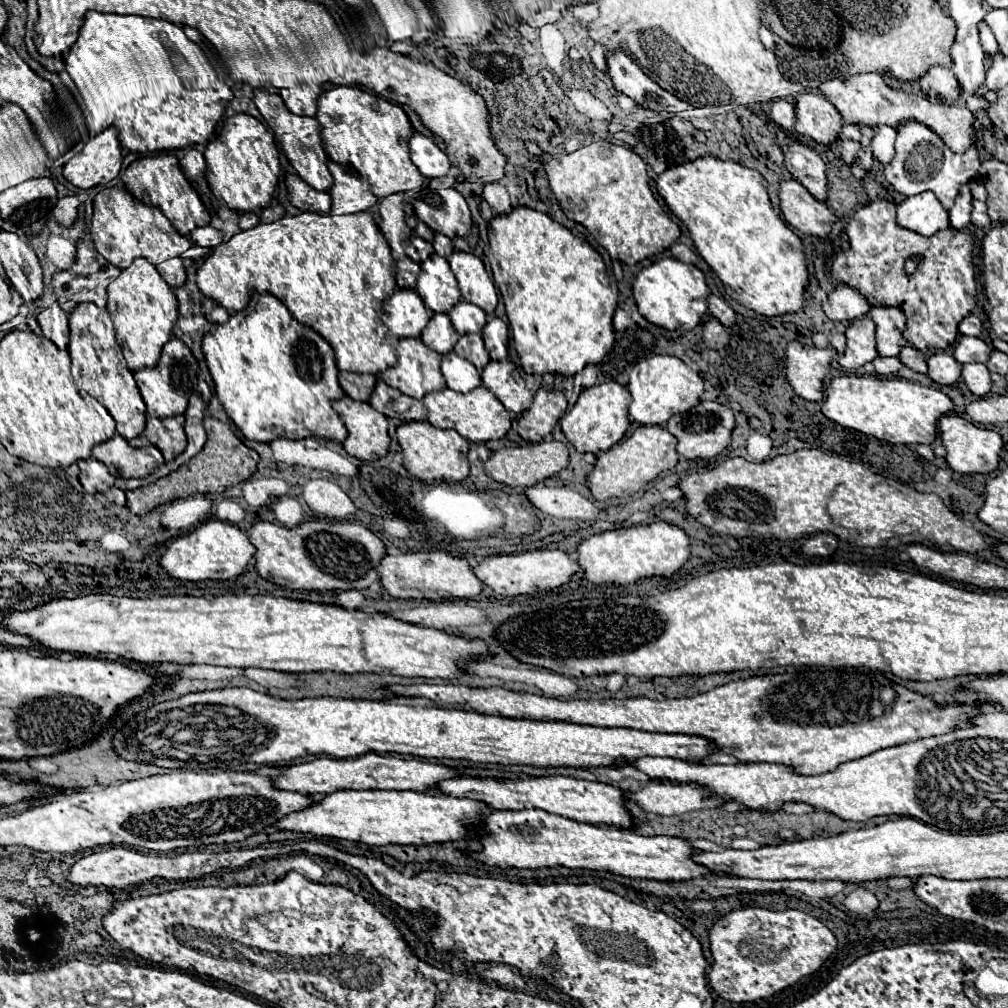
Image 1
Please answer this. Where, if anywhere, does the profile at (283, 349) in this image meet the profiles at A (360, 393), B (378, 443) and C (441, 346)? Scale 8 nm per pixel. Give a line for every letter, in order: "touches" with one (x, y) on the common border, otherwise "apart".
A: touches (339, 383)
B: touches (340, 417)
C: apart

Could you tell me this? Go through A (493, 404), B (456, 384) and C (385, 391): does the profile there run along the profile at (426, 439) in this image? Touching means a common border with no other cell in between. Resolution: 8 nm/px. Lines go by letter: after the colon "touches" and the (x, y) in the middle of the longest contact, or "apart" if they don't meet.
A: touches (448, 428)
B: apart
C: touches (415, 420)

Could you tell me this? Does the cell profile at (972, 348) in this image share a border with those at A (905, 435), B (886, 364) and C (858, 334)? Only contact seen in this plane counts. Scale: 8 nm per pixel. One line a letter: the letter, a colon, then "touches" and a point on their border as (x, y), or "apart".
A: apart
B: apart
C: apart

